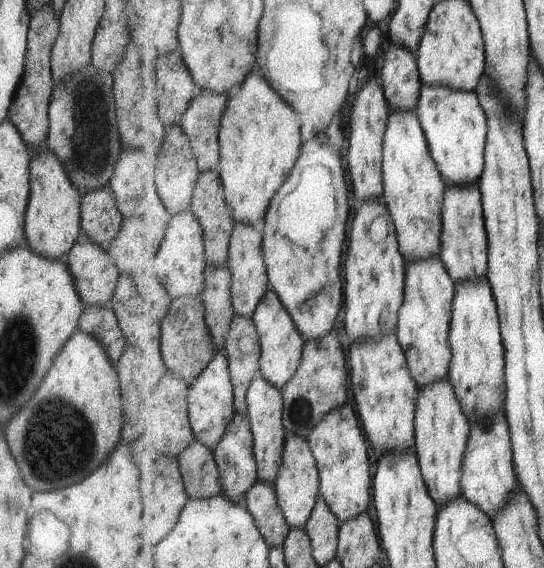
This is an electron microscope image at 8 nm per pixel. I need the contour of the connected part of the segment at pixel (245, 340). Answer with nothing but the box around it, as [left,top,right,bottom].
[225,314,261,414]

